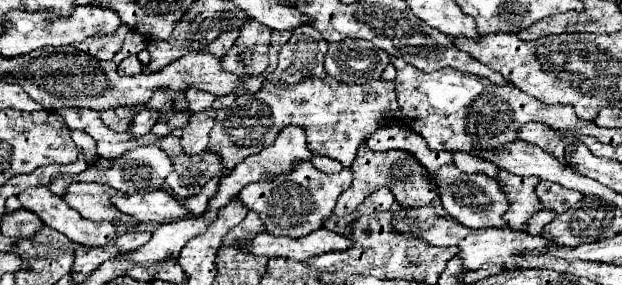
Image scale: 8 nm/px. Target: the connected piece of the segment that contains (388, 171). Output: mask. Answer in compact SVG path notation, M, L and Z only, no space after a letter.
M364 141L358 147L358 155L356 155L350 171L354 175L354 181L336 201L334 215L338 215L338 217L352 213L372 191L376 191L380 187L390 187L396 201L404 207L422 207L426 203L438 201L438 191L436 191L434 183L428 179L424 165L406 151L372 151Z

